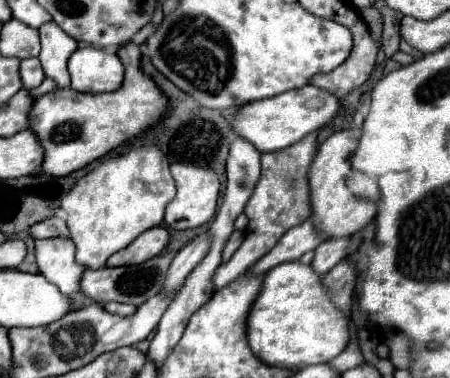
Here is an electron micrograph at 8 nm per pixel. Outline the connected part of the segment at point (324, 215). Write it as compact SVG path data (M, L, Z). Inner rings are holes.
M348 128L334 132L326 142L320 144L318 154L314 158L314 164L310 166L310 202L312 202L312 218L318 224L318 230L326 238L336 238L336 236L350 236L362 228L366 228L374 216L378 214L378 206L368 200L368 198L358 198L350 192L346 180L350 176L350 158L354 150L358 148L358 140L362 136L360 128Z

